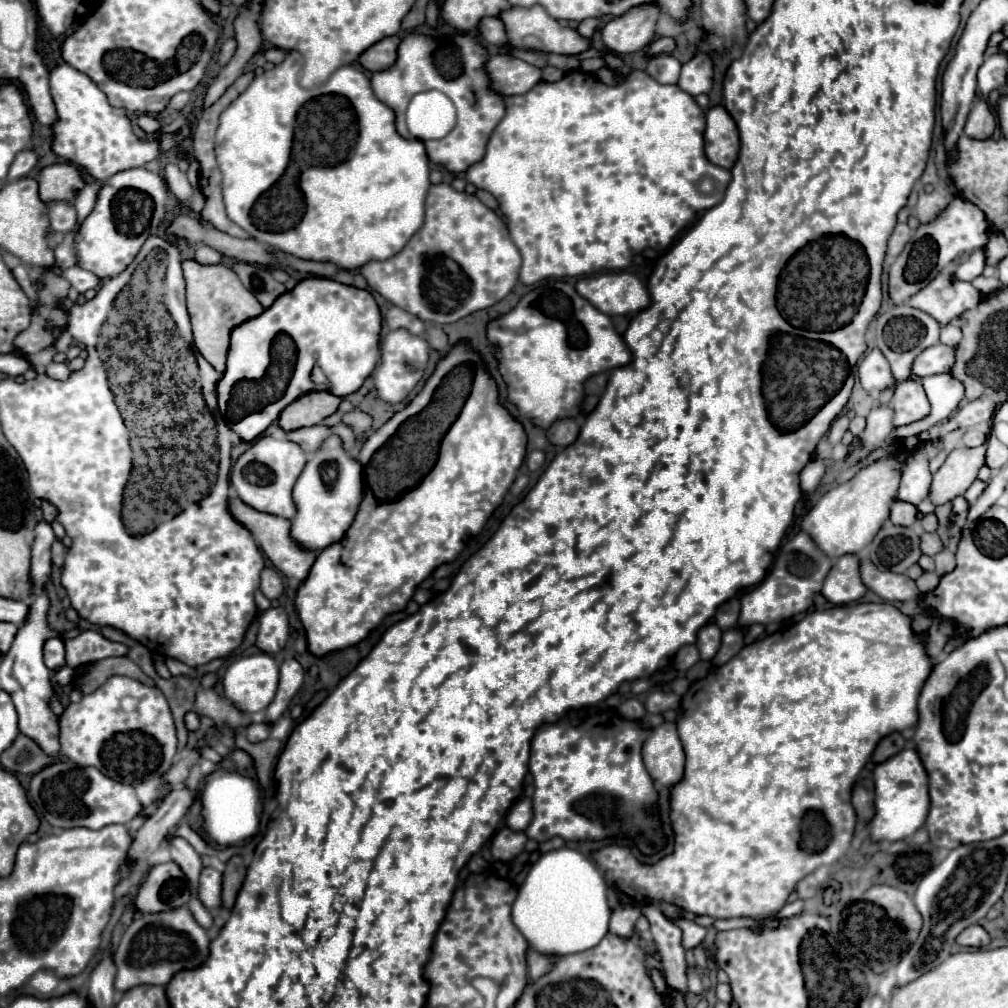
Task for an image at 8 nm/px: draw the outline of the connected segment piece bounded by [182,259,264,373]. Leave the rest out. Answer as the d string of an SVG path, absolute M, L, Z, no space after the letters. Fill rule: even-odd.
M188 259L182 263L182 269L186 279L186 303L188 303L188 313L194 331L194 345L216 371L224 373L226 351L230 345L230 331L236 325L258 317L264 309L256 301L256 297L248 289L244 289L238 275L222 263L198 265L194 259ZM188 263L192 265L188 267ZM222 315L230 315L230 317L222 317Z

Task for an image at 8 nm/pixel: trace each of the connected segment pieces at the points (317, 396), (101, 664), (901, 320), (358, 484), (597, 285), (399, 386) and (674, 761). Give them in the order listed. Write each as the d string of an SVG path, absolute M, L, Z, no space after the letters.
M314 391L306 393L304 397L290 403L278 417L278 427L284 431L294 431L300 427L310 427L322 423L326 417L330 417L338 405L340 397L326 393L326 391Z
M126 655L124 657L106 657L106 659L100 659L100 661L88 665L84 673L76 675L74 683L82 693L92 693L100 685L104 685L108 677L114 677L114 675L126 675L140 683L154 685L154 681Z
M896 305L890 311L878 315L876 319L876 345L882 351L882 355L888 359L892 367L892 375L898 381L906 381L910 377L910 365L918 353L922 353L926 347L936 345L940 337L940 325L928 317L928 313L914 309L910 305Z
M328 437L324 449L314 453L294 485L292 499L296 505L296 517L292 519L290 527L292 539L302 549L314 553L320 553L322 549L340 541L358 511L362 493L364 483L360 463L350 459L348 453L340 449L340 441L336 441L336 437Z
M604 271L584 277L576 283L576 291L596 305L596 309L612 317L636 313L650 305L646 285L627 271Z
M396 329L396 331L386 333L380 341L380 361L374 369L374 373L370 375L370 379L376 387L378 399L382 399L390 405L404 401L414 391L418 381L424 377L426 363L428 363L428 343L426 343L426 339L422 339L420 335L412 335L406 329Z
M662 723L644 741L642 759L650 777L660 785L674 785L684 771L684 753L674 723Z

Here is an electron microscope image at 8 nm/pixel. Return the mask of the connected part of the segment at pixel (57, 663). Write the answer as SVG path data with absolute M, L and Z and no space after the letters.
M52 637L46 641L43 647L43 659L50 670L64 665L64 643L62 643L62 639Z

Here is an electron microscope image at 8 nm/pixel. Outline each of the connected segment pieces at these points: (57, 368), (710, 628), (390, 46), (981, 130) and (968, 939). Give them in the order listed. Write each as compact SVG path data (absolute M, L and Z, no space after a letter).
M52 361L52 363L46 367L46 373L48 373L50 377L54 377L54 379L66 379L66 377L70 375L70 369L68 369L66 363L56 363L56 361Z
M708 623L698 631L698 649L700 649L700 657L704 661L710 661L716 651L720 649L720 641L722 641L722 629L716 623Z
M392 35L392 37L386 37L382 41L378 41L376 45L372 45L370 49L366 49L362 55L360 55L360 65L366 69L366 71L380 71L380 69L386 69L388 65L392 65L392 61L396 61L394 53L394 45L400 43L400 37L398 35Z
M978 101L968 115L964 135L970 139L984 141L994 137L994 133L996 133L996 119L992 117L990 105L986 101Z
M970 925L960 933L960 937L956 937L956 941L964 947L986 947L990 943L990 935L982 925Z

